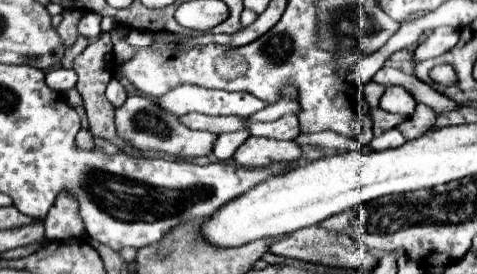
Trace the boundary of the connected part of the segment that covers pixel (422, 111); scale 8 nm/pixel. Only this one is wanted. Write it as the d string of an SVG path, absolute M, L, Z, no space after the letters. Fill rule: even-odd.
M418 104L418 110L414 112L414 116L408 120L408 128L402 128L402 134L408 134L408 130L416 128L418 136L424 136L424 132L434 124L434 114L426 104Z

